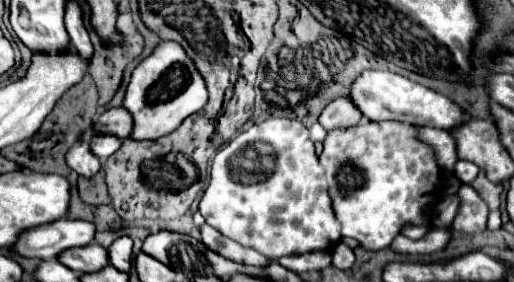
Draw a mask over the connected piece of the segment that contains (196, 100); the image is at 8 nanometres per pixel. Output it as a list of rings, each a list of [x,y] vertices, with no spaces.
[[[160,43],[142,63],[134,69],[132,79],[126,89],[124,107],[132,115],[134,127],[130,133],[130,139],[136,141],[152,141],[158,137],[164,137],[166,133],[174,131],[188,115],[198,113],[202,105],[206,105],[206,85],[202,77],[198,77],[198,71],[194,69],[194,63],[186,57],[182,47],[178,43]]]

